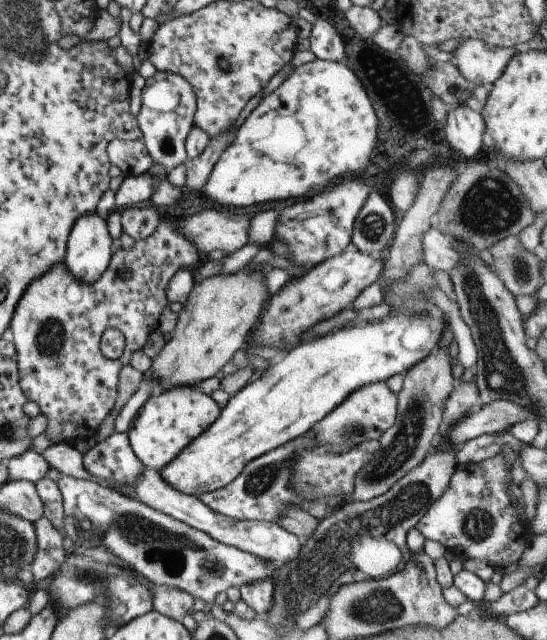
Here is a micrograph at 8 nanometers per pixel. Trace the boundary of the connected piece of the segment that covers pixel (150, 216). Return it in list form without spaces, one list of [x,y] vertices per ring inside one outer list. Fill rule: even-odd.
[[[126,207],[120,213],[121,230],[134,241],[146,239],[160,221],[152,207]]]

